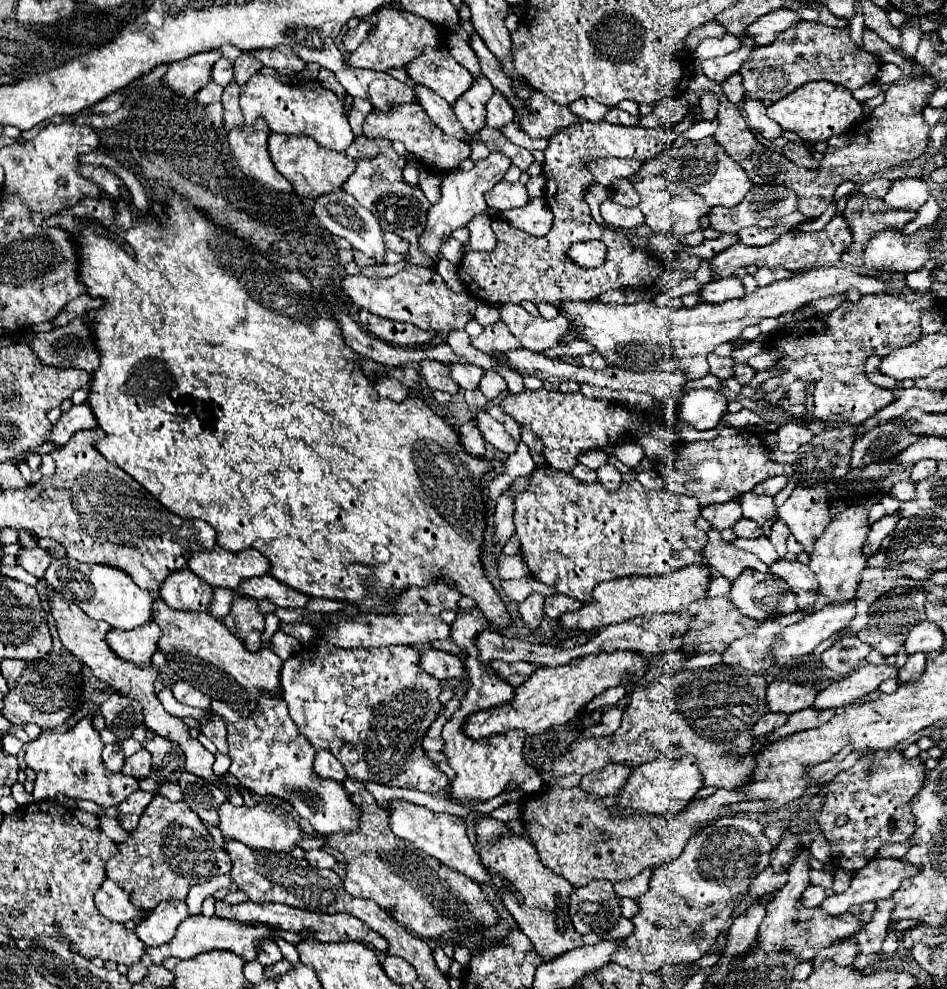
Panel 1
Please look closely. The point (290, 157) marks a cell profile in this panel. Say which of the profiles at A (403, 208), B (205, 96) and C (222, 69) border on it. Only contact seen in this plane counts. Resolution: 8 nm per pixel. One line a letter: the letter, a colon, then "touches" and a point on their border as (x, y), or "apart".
A: touches (350, 175)
B: apart
C: apart

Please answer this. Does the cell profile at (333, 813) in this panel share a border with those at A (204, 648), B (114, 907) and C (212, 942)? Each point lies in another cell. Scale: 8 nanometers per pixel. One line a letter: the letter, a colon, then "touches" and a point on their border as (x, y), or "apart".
A: touches (252, 709)
B: apart
C: apart

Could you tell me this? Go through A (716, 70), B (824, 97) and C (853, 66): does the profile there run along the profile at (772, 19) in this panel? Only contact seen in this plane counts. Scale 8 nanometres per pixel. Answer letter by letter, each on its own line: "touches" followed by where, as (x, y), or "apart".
A: touches (751, 39)
B: apart
C: touches (777, 36)

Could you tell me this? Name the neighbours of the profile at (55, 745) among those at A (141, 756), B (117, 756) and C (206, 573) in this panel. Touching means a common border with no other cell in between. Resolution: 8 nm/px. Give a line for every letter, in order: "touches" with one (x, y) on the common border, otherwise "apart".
A: touches (129, 775)
B: touches (103, 762)
C: apart

